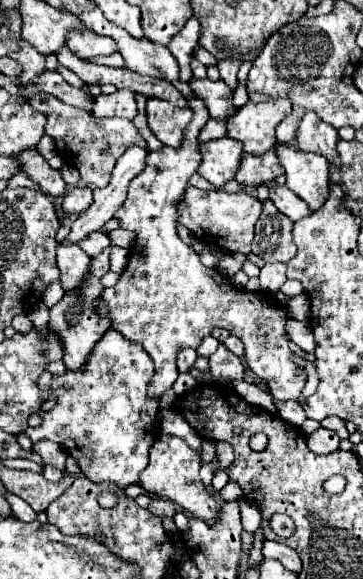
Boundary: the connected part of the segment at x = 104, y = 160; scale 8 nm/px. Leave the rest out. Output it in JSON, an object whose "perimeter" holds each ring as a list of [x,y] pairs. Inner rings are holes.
{"perimeter":[[[39,91],[33,97],[27,97],[27,101],[47,117],[45,133],[51,139],[55,139],[57,153],[61,157],[65,157],[63,161],[67,165],[79,169],[83,185],[89,185],[89,187],[107,185],[117,159],[127,151],[127,145],[131,145],[131,141],[135,141],[135,137],[139,137],[137,127],[129,119],[97,119],[97,117],[93,117],[93,113],[71,107],[43,91]]]}

